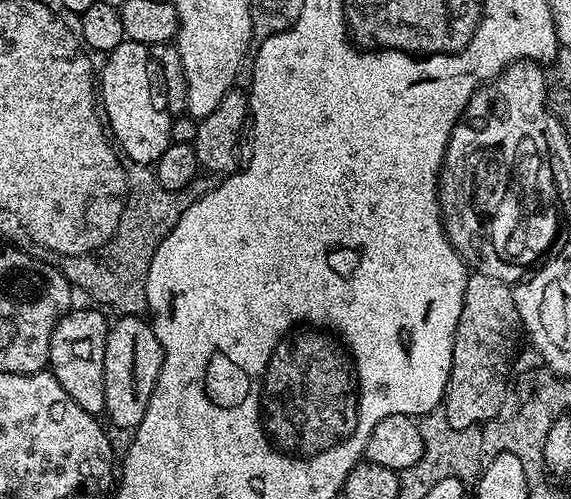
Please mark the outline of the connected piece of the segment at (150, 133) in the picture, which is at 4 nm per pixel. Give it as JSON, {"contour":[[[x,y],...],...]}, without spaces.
{"contour":[[[125,39],[103,61],[104,70],[98,73],[98,97],[102,102],[103,116],[112,128],[120,152],[128,161],[155,166],[162,151],[166,151],[166,147],[173,142],[173,118],[167,108],[158,104],[157,94],[156,97],[152,94],[154,69],[150,64],[149,46]]]}

